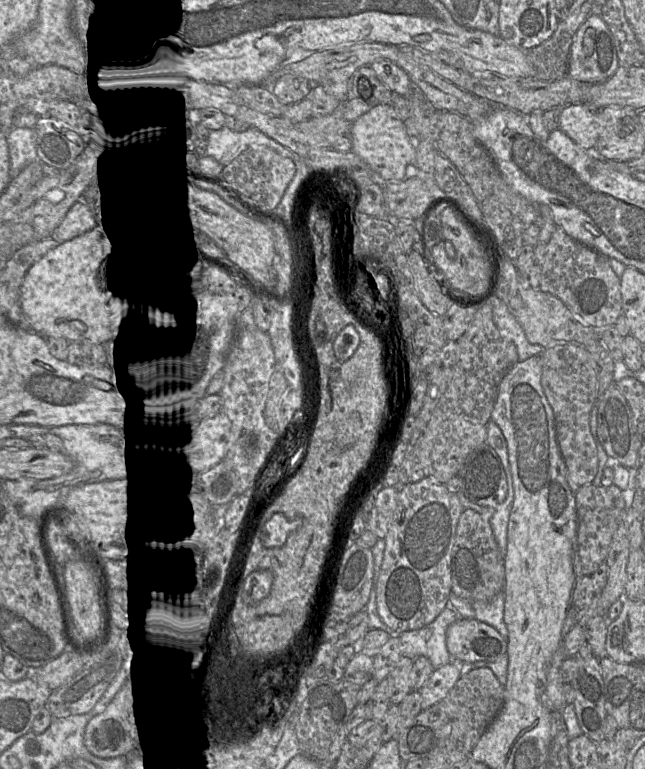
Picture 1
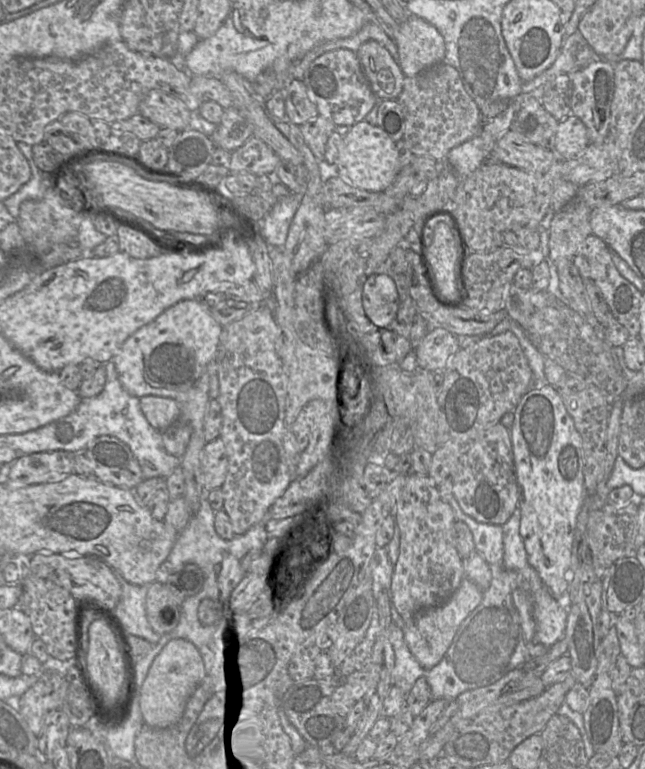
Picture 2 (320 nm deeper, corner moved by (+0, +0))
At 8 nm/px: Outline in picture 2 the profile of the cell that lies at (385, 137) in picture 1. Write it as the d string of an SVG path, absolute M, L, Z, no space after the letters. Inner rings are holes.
M362 120L350 127L339 145L336 166L340 178L350 186L373 192L388 189L399 172L399 159L394 142L378 125Z

